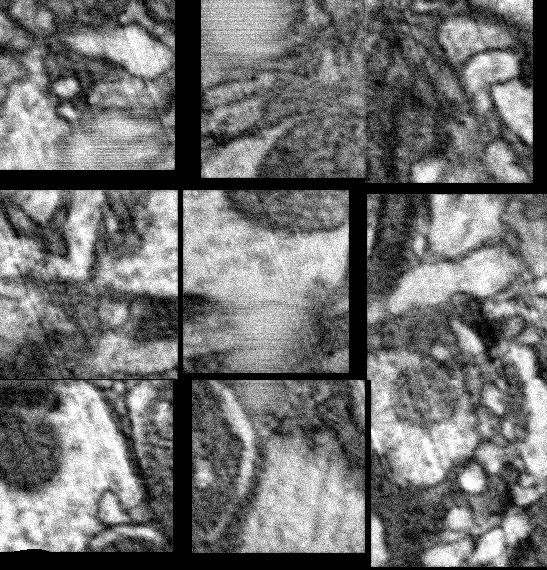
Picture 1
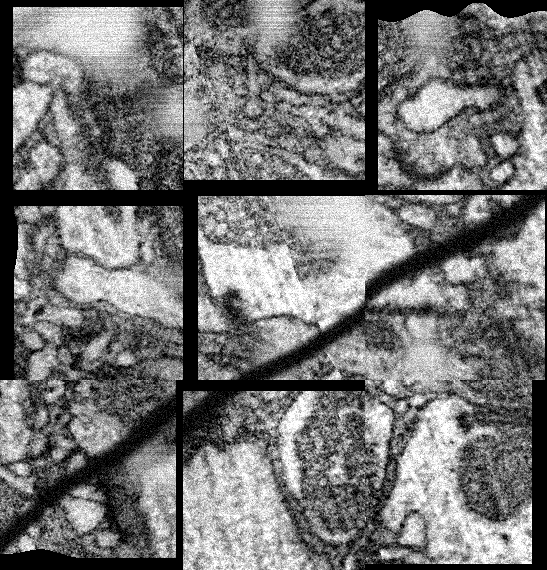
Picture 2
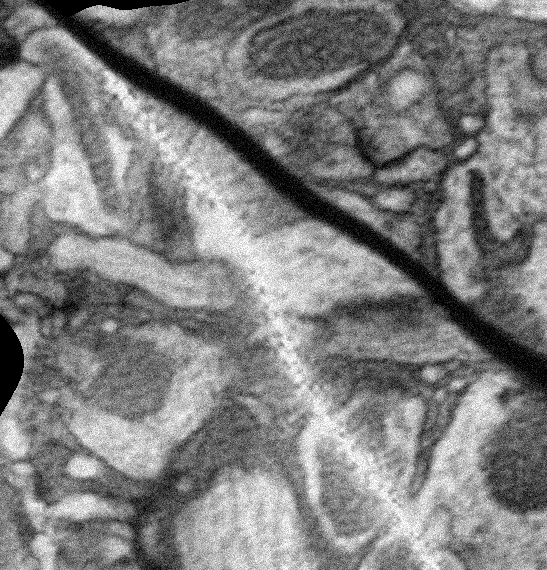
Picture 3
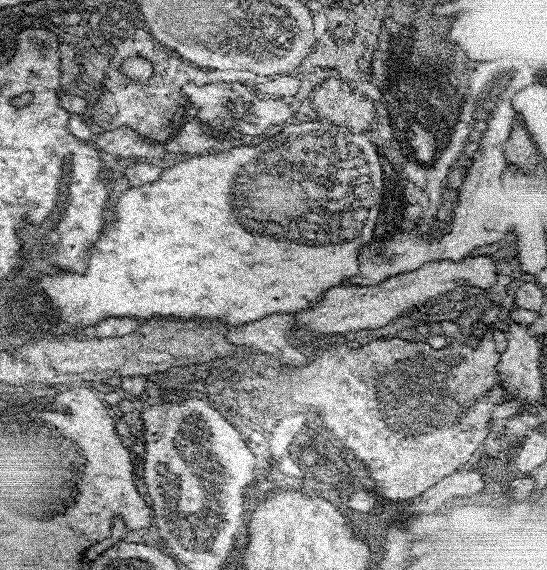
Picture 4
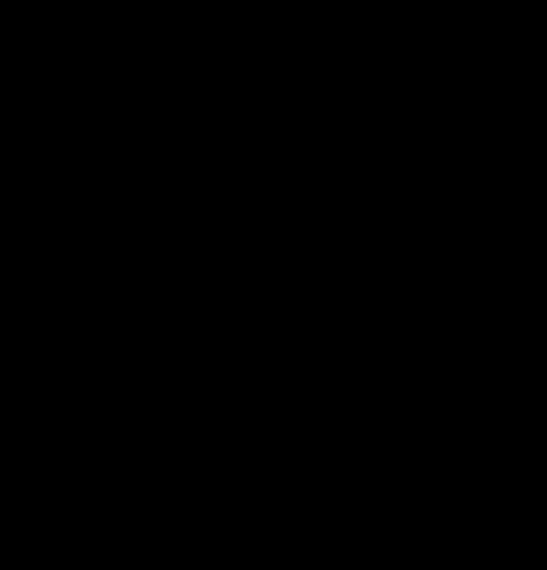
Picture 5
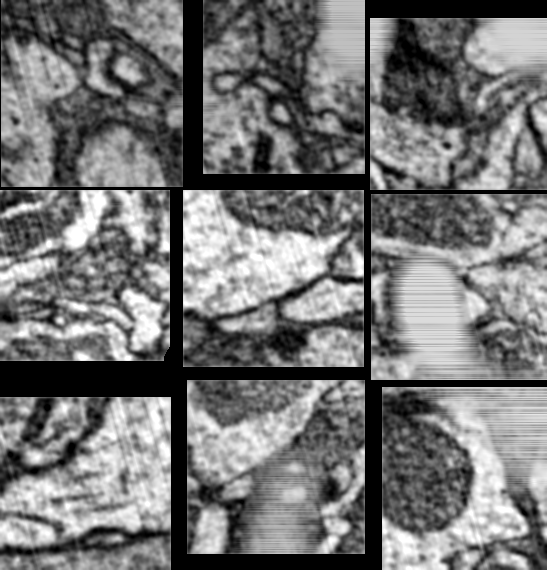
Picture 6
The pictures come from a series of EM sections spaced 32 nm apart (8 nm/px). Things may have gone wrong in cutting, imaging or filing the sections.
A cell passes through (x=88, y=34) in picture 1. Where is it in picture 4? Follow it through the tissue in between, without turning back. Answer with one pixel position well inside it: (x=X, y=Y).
(x=142, y=71)

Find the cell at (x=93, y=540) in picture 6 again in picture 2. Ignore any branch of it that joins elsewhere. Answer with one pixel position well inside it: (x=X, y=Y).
(x=423, y=328)

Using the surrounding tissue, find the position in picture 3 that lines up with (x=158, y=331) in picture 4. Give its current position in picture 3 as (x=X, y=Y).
(x=409, y=319)

